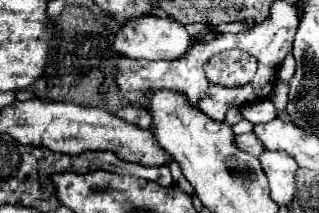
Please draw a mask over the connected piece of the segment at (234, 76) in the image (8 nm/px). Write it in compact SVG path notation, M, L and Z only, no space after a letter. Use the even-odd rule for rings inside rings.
M224 51L206 65L206 77L212 83L224 87L242 87L252 81L256 69L258 59L254 59L252 55L246 55L242 51Z

